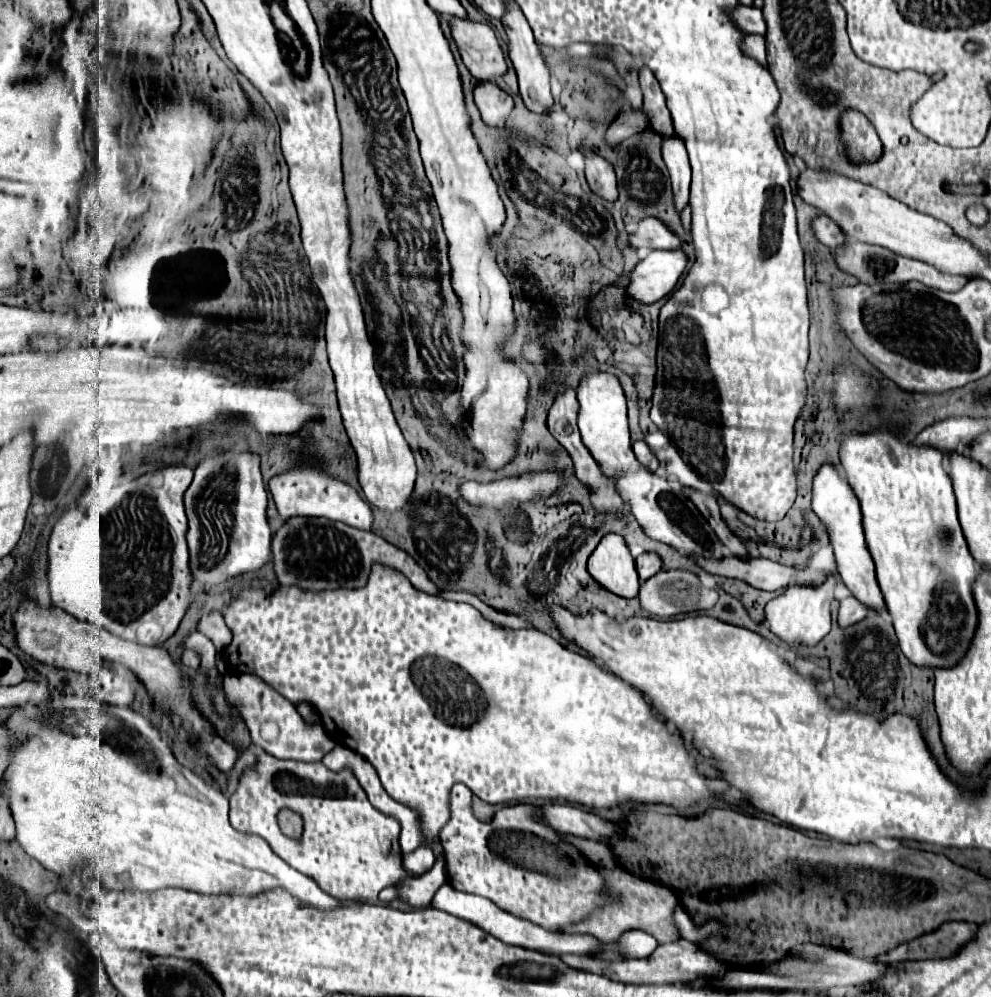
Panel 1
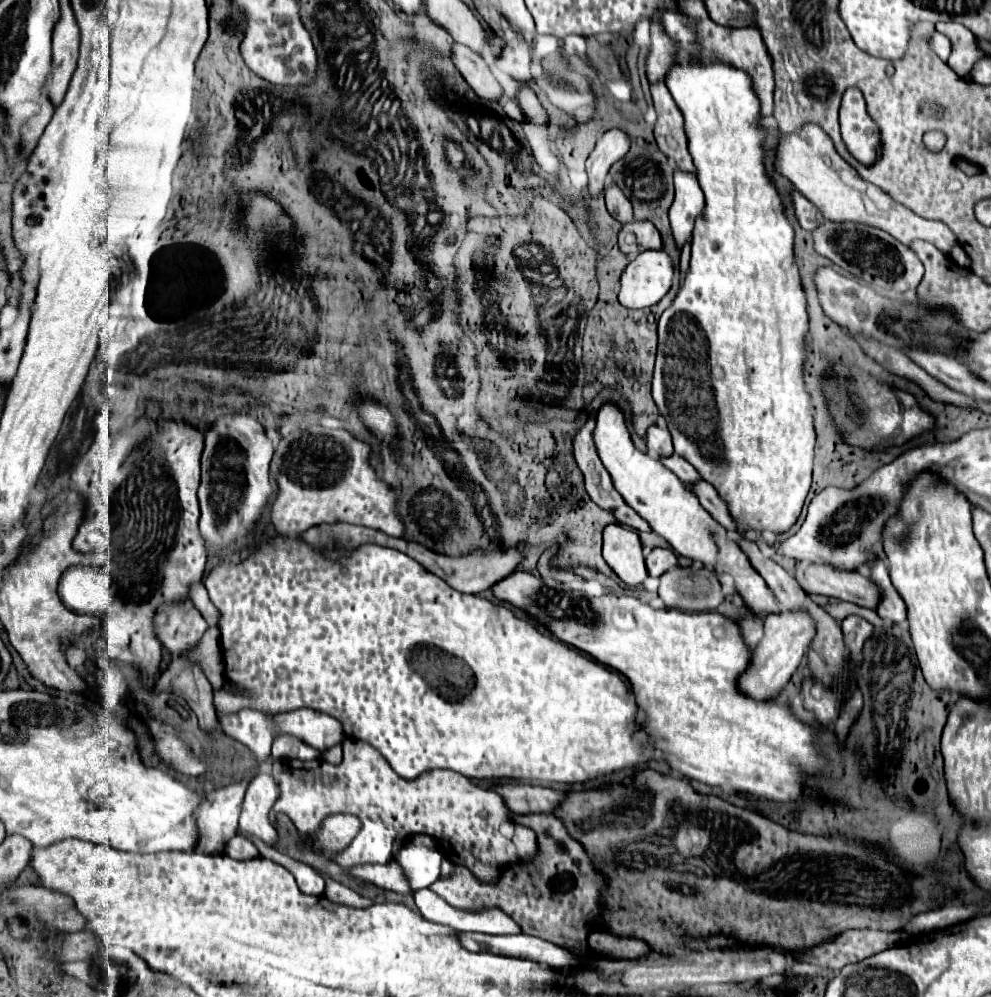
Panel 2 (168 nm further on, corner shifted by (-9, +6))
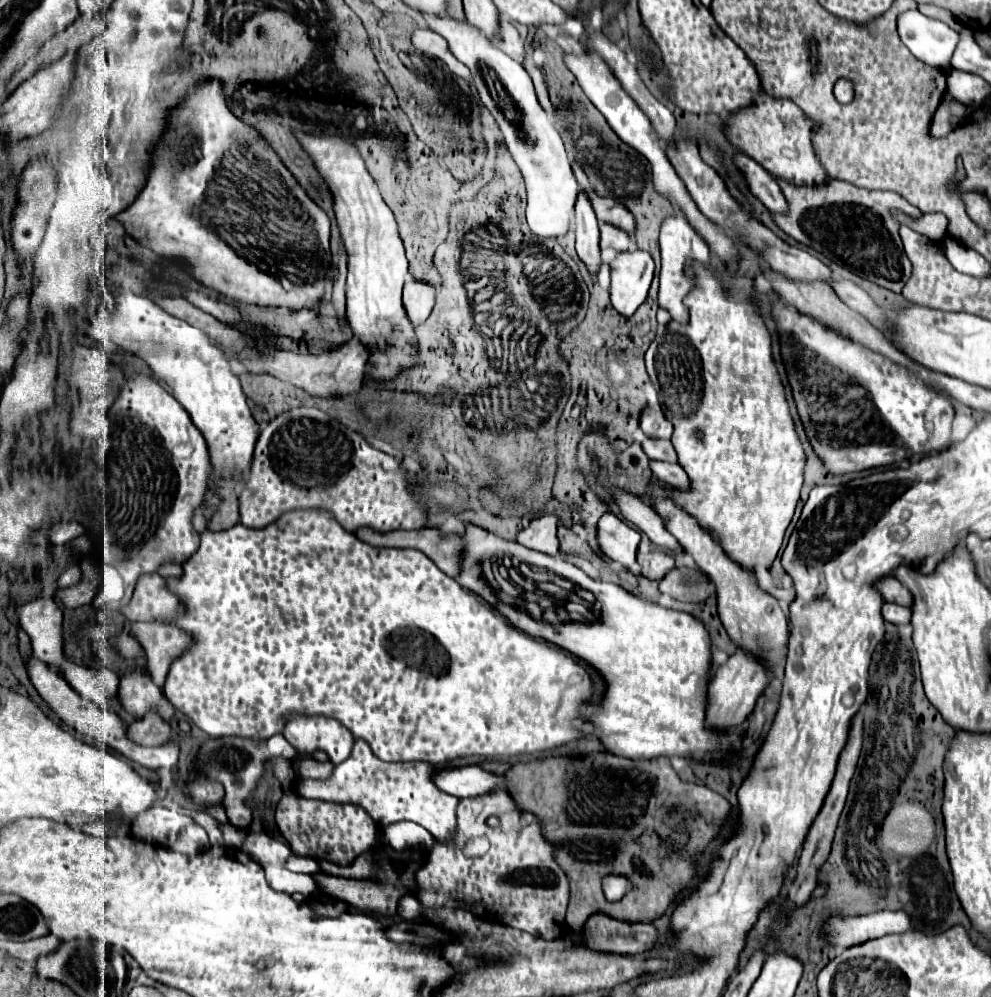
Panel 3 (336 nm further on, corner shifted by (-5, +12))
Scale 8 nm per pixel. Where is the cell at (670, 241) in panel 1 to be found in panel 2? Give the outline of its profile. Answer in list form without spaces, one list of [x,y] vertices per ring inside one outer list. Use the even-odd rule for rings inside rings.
[[[632,221],[626,223],[618,235],[620,249],[624,247],[636,247],[638,251],[642,249],[662,249],[664,241],[658,229],[654,227],[652,221]]]

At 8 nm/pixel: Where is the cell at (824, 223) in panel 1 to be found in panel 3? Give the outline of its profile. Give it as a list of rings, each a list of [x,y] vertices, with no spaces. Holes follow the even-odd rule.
[[[734,153],[732,159],[734,159],[734,165],[742,171],[746,187],[754,197],[758,197],[770,211],[776,211],[776,213],[788,211],[786,199],[784,199],[776,179],[768,171],[764,171],[754,159],[750,159],[744,153]]]

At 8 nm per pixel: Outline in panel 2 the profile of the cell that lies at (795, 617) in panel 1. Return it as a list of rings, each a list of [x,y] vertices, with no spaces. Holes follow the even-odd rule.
[[[804,607],[794,611],[782,609],[780,613],[774,615],[770,613],[764,619],[764,637],[752,653],[752,663],[738,681],[740,689],[754,699],[772,699],[774,695],[778,695],[780,689],[790,681],[792,673],[798,669],[814,637],[816,637],[816,621]]]

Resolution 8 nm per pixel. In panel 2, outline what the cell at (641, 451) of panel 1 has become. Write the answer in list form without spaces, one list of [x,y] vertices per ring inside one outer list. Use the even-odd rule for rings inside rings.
[[[652,425],[648,429],[646,447],[648,447],[648,453],[654,455],[654,457],[670,457],[674,453],[670,433],[664,431],[664,429],[660,429],[658,425]]]

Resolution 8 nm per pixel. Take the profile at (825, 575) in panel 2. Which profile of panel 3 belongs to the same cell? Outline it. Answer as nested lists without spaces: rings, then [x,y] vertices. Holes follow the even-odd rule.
[[[886,577],[880,581],[880,593],[884,601],[888,603],[898,603],[902,607],[912,607],[912,593],[908,593],[908,587],[904,587],[898,579]]]

